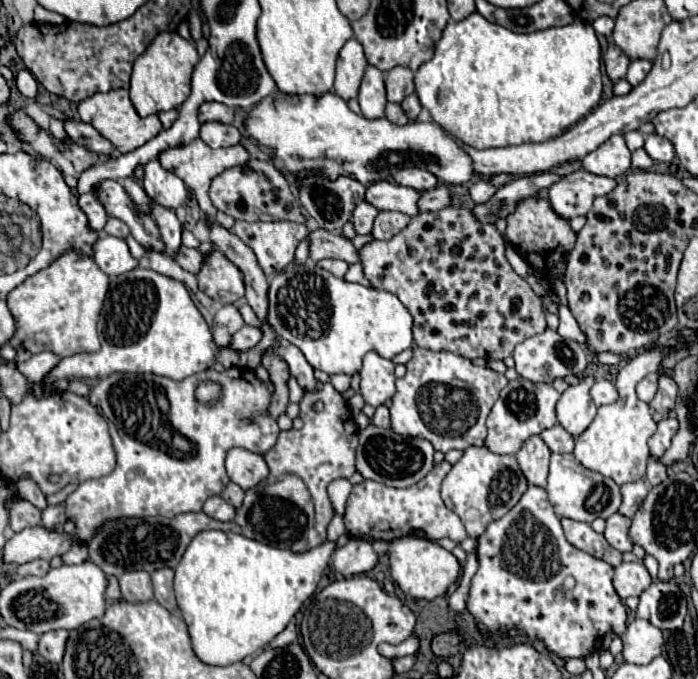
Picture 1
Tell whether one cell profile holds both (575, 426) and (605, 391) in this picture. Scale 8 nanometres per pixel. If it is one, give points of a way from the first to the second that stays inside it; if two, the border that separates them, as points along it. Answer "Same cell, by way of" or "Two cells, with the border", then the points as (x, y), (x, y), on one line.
Two cells, with the border (597, 378), (590, 389), (590, 397), (597, 405), (597, 408)

